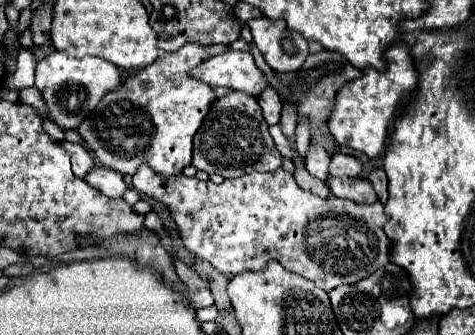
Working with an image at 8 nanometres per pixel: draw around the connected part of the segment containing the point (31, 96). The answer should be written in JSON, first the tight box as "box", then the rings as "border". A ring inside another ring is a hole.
{"box":[19,86,50,119],"border":[[[35,86],[20,89],[19,95],[19,99],[22,103],[33,106],[35,109],[42,112],[45,118],[50,119],[46,104],[41,96],[41,93]]]}

